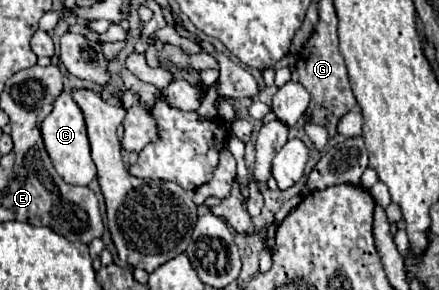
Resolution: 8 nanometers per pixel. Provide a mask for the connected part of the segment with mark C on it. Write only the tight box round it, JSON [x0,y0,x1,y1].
[40,92,96,186]

